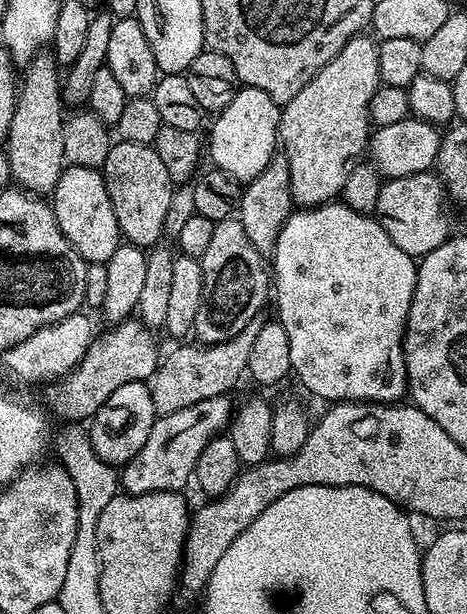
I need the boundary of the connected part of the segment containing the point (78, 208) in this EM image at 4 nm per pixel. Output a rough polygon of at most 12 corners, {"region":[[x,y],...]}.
{"region":[[68,165],[50,194],[62,235],[89,263],[122,243],[100,169]]}

